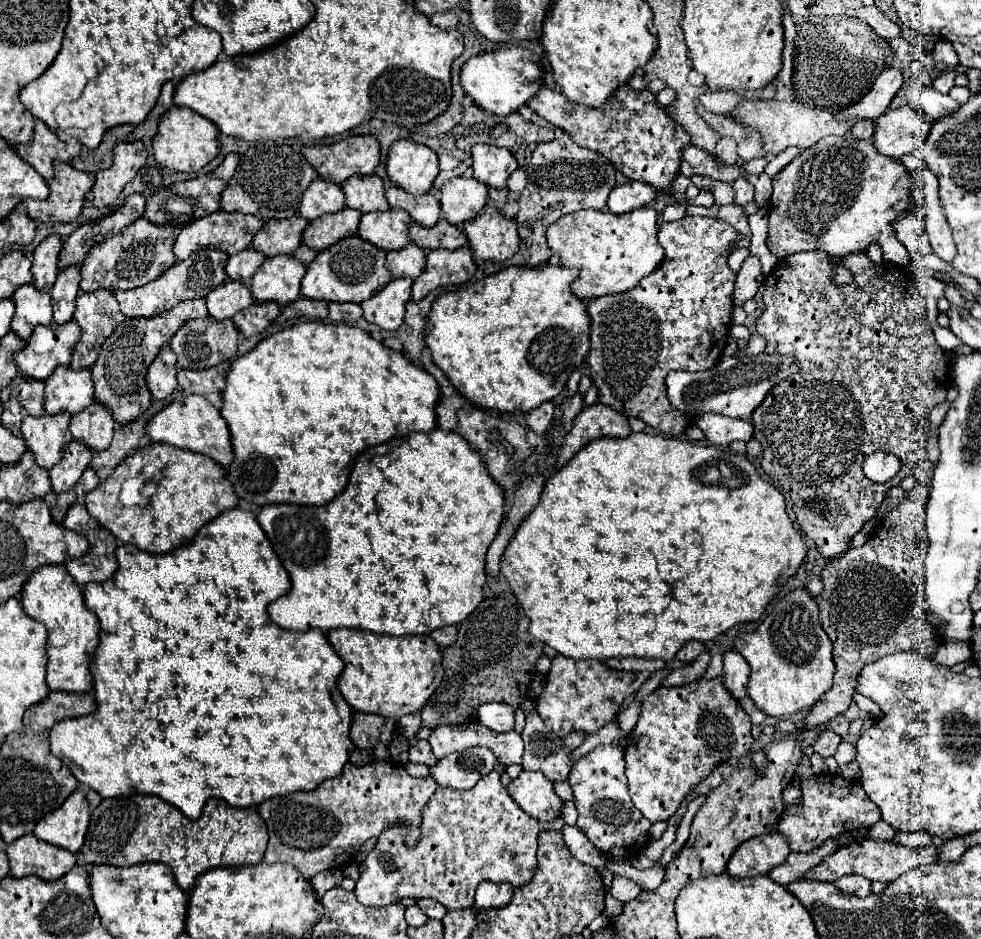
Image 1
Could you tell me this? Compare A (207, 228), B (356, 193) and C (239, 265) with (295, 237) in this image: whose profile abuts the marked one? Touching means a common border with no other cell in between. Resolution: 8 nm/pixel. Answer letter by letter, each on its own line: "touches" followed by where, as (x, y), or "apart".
A: touches (256, 233)
B: apart
C: touches (258, 251)

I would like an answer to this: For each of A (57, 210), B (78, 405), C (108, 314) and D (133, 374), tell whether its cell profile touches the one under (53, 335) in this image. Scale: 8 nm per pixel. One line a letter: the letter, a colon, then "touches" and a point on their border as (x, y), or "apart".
A: apart
B: touches (55, 370)
C: touches (78, 341)
D: apart

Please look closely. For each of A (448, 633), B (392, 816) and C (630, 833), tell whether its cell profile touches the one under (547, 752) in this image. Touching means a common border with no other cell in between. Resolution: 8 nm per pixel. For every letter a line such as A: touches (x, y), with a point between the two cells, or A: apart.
A: apart
B: apart
C: touches (571, 769)

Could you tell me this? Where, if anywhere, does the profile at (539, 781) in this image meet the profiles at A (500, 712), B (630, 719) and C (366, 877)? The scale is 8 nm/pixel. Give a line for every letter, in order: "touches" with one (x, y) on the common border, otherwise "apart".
A: apart
B: apart
C: touches (521, 808)

